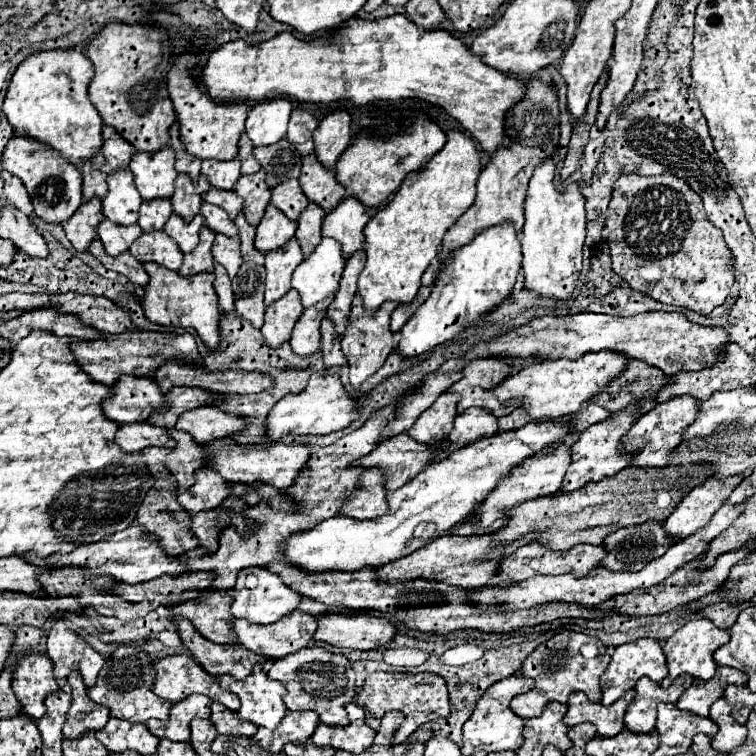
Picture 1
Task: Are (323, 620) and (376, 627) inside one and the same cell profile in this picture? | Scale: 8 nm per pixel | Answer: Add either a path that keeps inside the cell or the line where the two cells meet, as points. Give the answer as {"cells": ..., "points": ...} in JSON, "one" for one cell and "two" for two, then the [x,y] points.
{"cells":"one","points":[[349,627]]}

